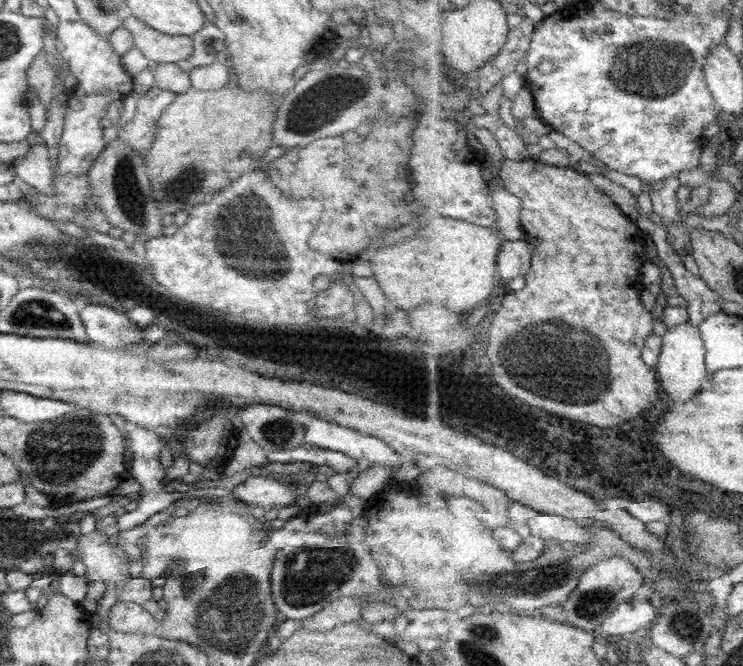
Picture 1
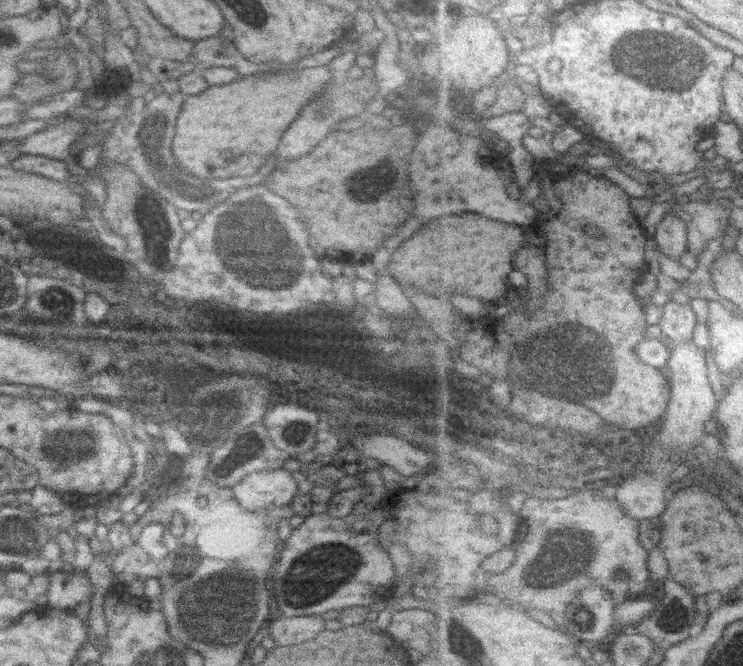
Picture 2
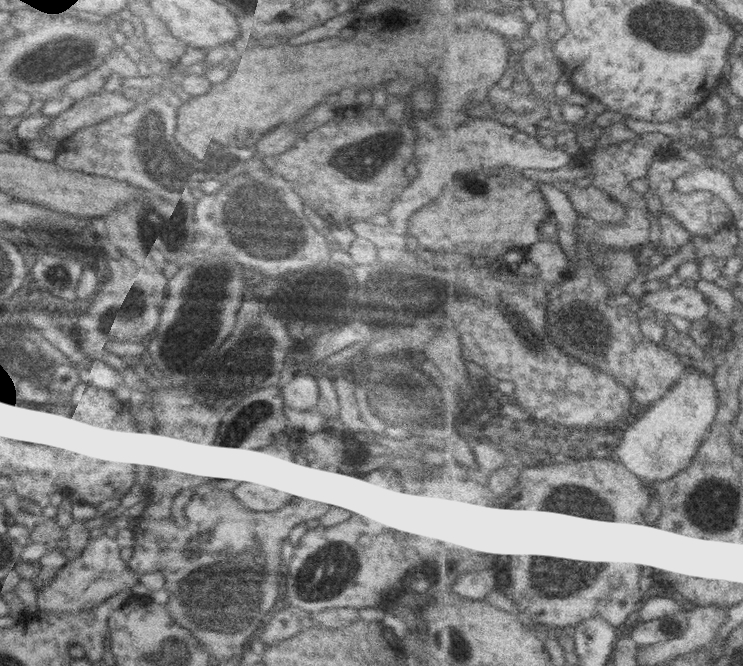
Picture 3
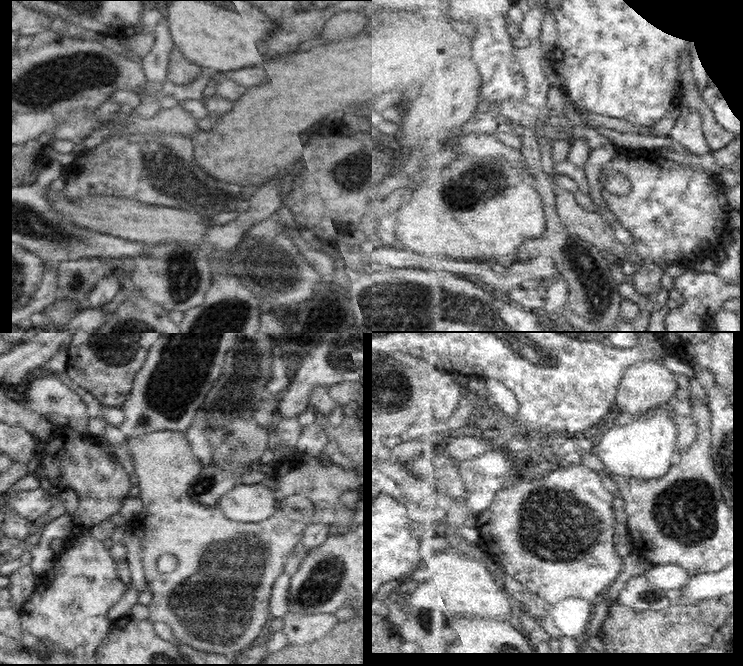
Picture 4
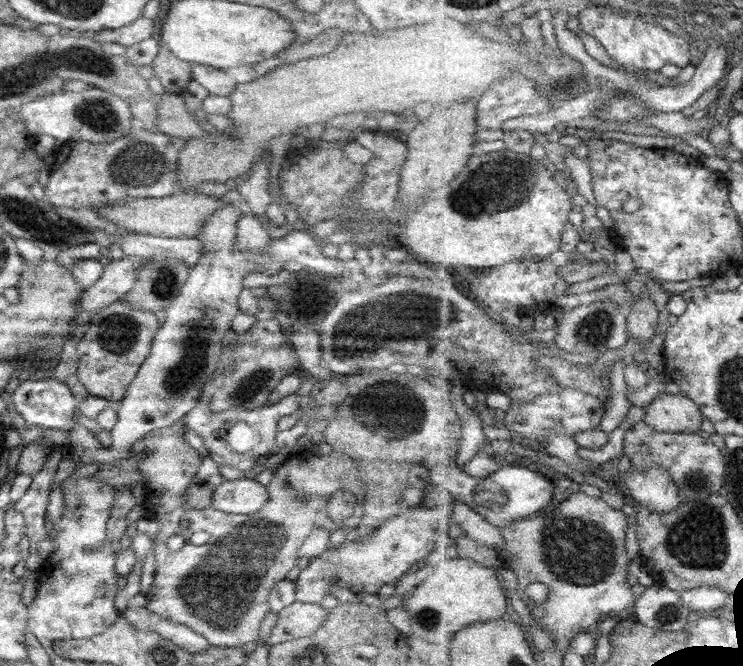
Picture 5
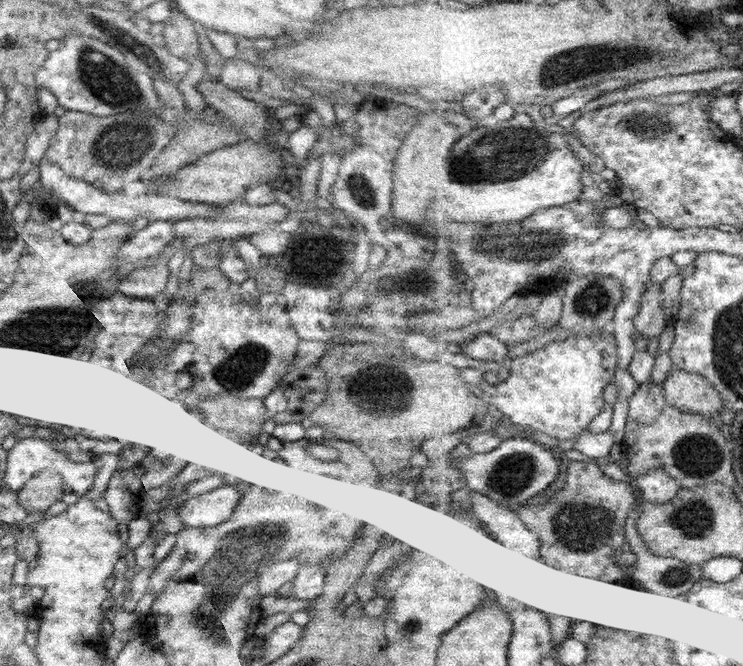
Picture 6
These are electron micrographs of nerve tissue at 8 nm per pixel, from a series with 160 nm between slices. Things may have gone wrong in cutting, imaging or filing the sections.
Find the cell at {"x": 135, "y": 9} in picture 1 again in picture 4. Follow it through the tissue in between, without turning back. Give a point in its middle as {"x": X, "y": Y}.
{"x": 218, "y": 41}

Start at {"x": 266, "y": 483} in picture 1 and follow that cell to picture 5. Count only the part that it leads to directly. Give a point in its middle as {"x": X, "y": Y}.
{"x": 243, "y": 496}

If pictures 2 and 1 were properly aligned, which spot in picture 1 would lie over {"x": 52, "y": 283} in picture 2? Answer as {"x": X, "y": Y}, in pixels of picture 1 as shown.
{"x": 42, "y": 284}

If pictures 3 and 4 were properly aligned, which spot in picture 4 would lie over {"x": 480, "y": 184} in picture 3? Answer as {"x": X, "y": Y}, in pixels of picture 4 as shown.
{"x": 465, "y": 198}

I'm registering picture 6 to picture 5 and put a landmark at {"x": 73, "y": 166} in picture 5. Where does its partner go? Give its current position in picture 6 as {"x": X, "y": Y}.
{"x": 73, "y": 135}

